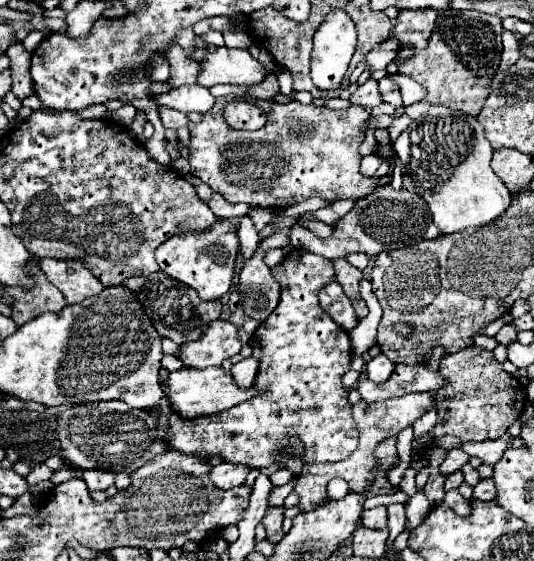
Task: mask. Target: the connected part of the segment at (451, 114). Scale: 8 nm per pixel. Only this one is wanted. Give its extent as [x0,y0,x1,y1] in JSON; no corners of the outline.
[394,105,510,235]

